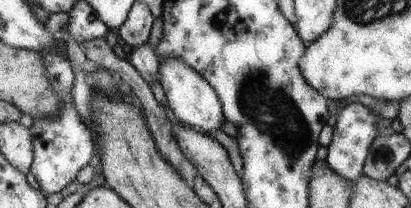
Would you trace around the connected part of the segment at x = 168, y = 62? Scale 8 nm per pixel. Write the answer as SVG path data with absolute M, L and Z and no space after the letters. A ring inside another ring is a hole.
M161 57L159 62L161 84L171 112L183 122L187 127L195 128L196 131L209 134L207 132L215 131L221 128L225 121L222 111L222 104L213 87L201 76L194 68L191 68L185 61L177 57Z

